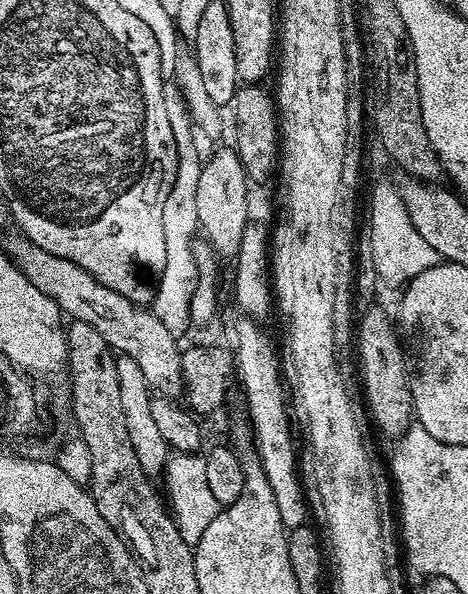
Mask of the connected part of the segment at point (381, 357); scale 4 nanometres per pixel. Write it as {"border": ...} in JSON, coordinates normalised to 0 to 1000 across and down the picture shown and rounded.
{"border":[[[797,512],[780,527],[769,527],[759,545],[759,599],[767,608],[767,646],[795,712],[814,727],[838,737],[855,736],[885,712],[882,650],[876,621],[865,621],[865,593],[857,588],[850,554],[831,540],[831,532]]]}

